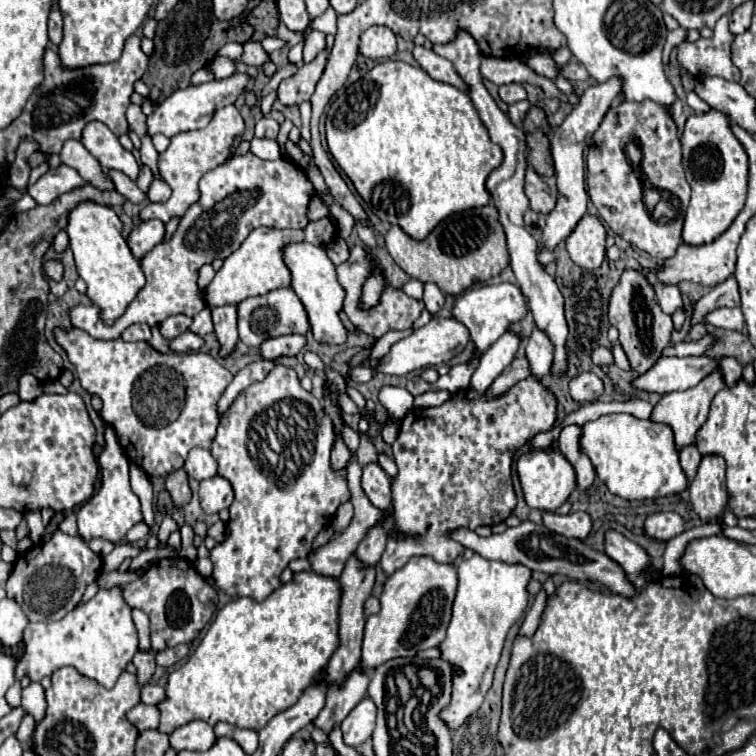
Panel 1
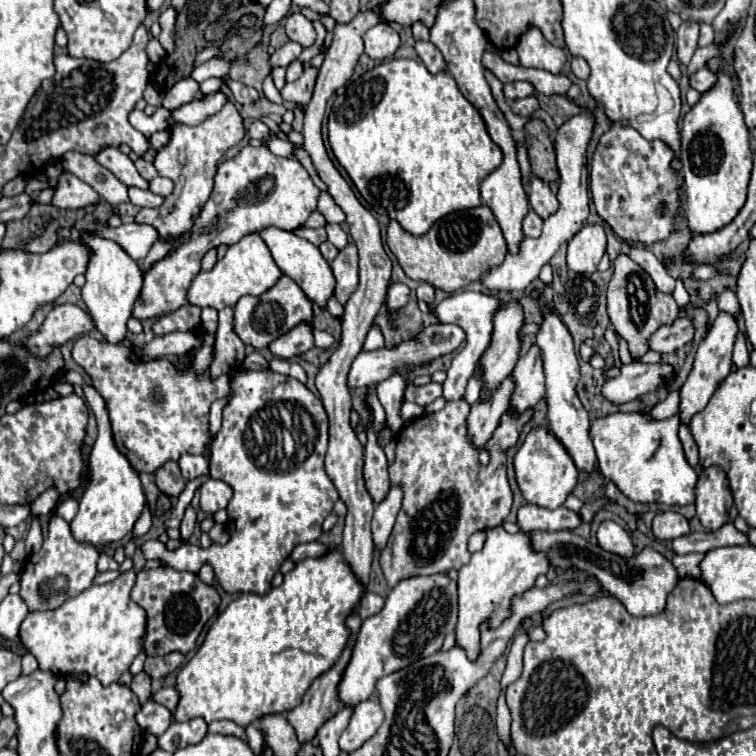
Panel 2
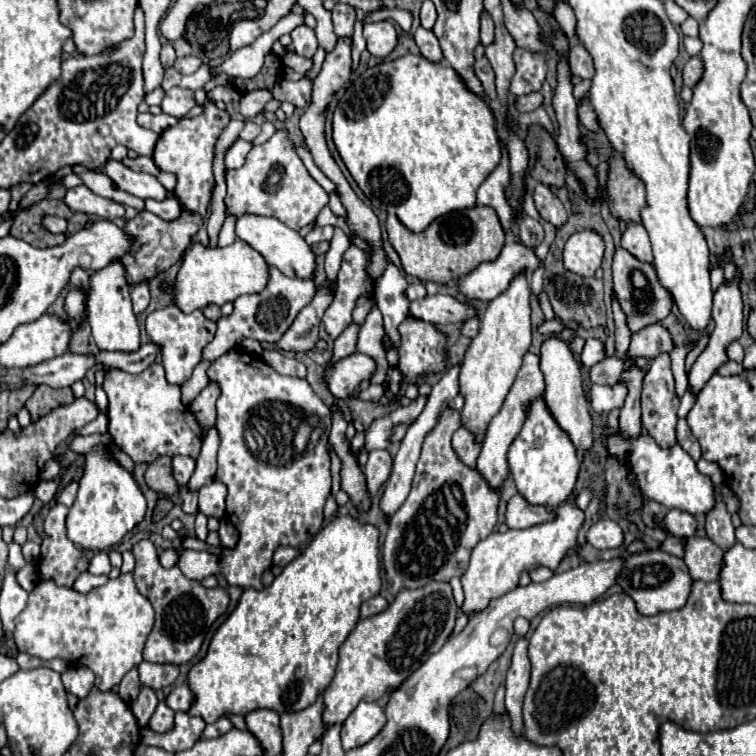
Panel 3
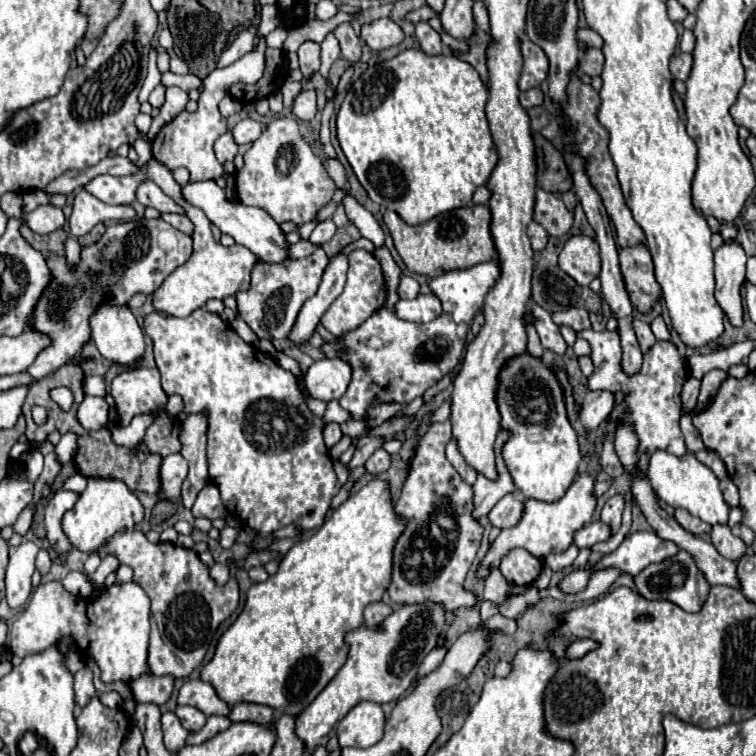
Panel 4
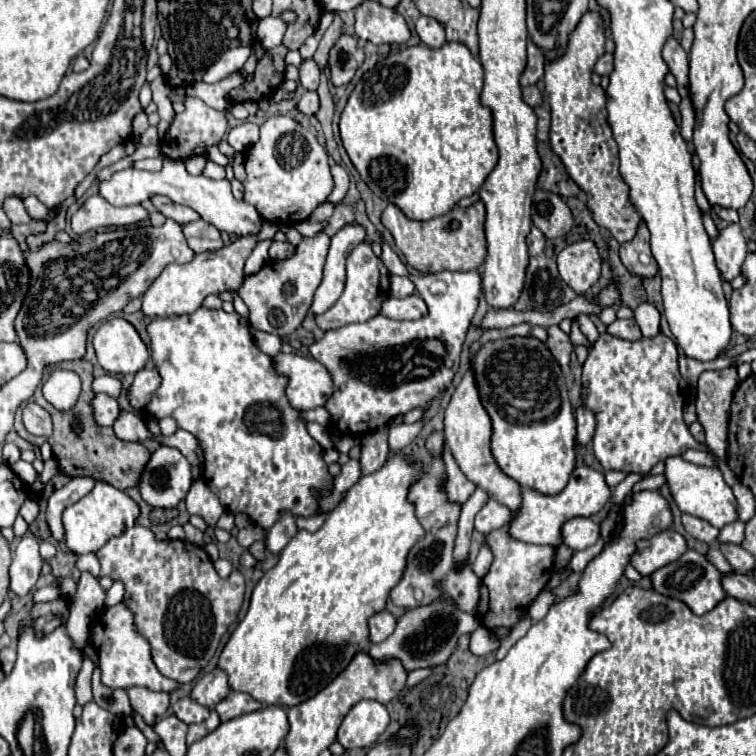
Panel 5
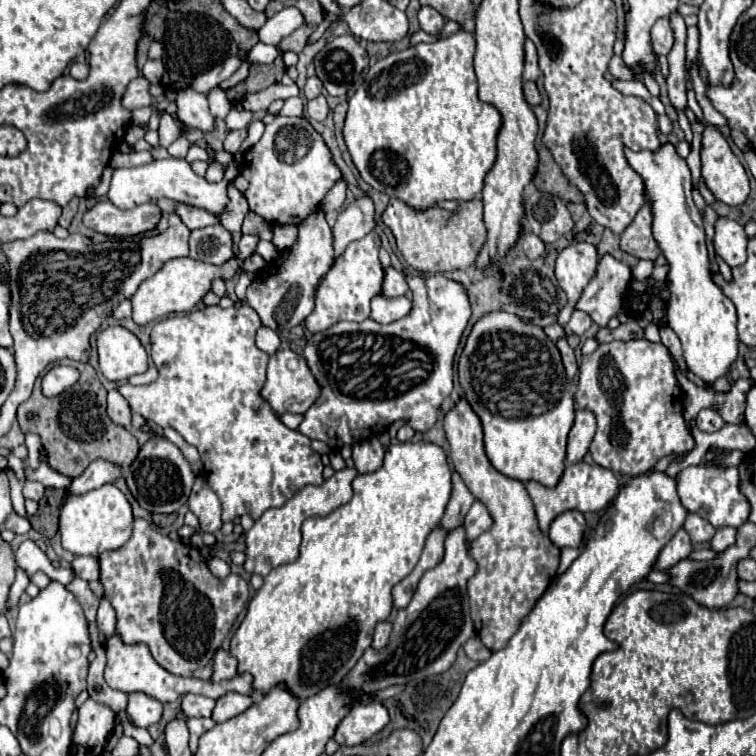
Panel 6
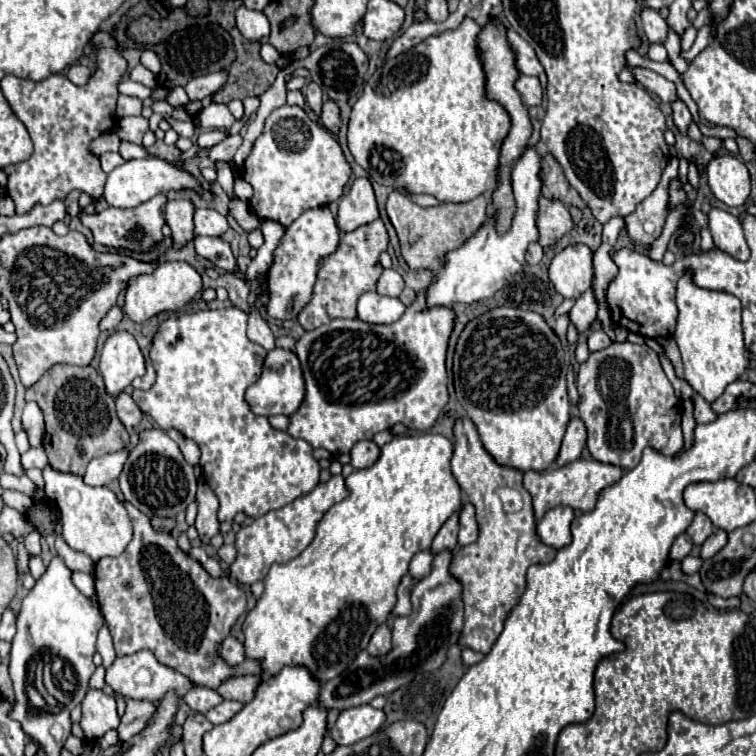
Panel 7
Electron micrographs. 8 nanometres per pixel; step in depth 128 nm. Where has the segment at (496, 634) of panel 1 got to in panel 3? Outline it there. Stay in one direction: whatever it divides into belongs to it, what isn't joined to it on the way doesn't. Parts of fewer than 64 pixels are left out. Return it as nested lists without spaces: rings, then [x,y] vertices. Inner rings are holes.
[[[568,498],[560,506],[552,508],[552,514],[552,520],[524,530],[508,530],[504,534],[492,532],[474,548],[468,570],[462,576],[466,594],[466,602],[462,608],[464,612],[480,612],[492,598],[514,590],[518,586],[520,572],[530,572],[536,566],[548,566],[550,570],[554,570],[560,564],[564,554],[576,544],[576,534],[584,524],[584,512],[576,506],[574,498]]]

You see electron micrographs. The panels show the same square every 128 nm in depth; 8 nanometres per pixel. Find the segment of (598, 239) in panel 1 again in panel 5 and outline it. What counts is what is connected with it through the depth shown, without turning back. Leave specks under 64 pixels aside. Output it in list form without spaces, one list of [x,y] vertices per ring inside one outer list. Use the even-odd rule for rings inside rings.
[[[580,240],[558,254],[558,272],[574,292],[588,292],[600,278],[600,254],[592,240]]]

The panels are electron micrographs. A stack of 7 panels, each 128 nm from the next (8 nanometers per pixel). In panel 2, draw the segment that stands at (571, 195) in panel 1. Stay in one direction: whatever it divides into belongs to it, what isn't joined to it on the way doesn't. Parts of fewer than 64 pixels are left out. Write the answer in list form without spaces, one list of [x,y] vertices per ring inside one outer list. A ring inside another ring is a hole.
[[[578,114],[570,118],[562,128],[558,128],[558,138],[556,138],[556,160],[558,160],[558,170],[560,170],[560,190],[558,190],[558,202],[560,208],[556,214],[552,214],[548,220],[544,220],[544,230],[538,238],[524,238],[518,246],[518,252],[512,254],[508,252],[504,262],[496,268],[490,268],[482,284],[488,290],[498,290],[498,292],[518,292],[526,290],[532,280],[538,278],[540,270],[544,264],[550,262],[550,258],[556,254],[556,250],[568,242],[584,224],[588,218],[588,170],[586,170],[586,148],[592,138],[592,128],[594,120],[590,114]]]

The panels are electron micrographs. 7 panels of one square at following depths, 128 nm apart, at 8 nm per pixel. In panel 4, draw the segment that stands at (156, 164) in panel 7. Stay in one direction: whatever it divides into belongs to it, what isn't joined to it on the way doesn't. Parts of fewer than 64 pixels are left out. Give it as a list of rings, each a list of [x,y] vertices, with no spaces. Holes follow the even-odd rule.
[[[136,166],[136,172],[128,176],[114,178],[104,174],[88,182],[84,188],[106,204],[132,204],[136,200],[136,190],[142,182],[146,182],[146,172],[142,166]],[[202,180],[202,182],[186,182],[184,186],[180,186],[180,192],[182,192],[182,198],[200,208],[206,218],[216,224],[220,228],[222,234],[228,234],[236,240],[236,244],[242,244],[246,246],[248,250],[252,250],[258,260],[262,262],[282,262],[288,258],[288,252],[286,252],[286,238],[284,238],[284,232],[280,230],[280,226],[272,220],[272,216],[268,216],[262,208],[254,208],[254,206],[246,206],[246,204],[240,204],[240,202],[230,202],[226,198],[226,192],[222,186],[216,184],[216,180]]]

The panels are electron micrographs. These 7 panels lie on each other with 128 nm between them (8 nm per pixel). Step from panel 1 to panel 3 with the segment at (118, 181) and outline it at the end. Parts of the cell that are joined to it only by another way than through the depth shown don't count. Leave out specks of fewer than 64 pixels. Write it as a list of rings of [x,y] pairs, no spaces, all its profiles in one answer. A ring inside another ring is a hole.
[[[168,196],[168,200],[164,200],[164,202],[146,200],[146,210],[168,222],[180,218],[180,206],[176,204],[176,200],[172,200],[172,196]]]

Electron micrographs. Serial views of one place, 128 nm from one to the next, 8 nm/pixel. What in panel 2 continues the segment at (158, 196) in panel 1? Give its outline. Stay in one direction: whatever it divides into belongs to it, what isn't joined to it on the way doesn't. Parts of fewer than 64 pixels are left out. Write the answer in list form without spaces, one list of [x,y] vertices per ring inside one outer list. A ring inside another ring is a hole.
[[[156,176],[150,182],[150,190],[156,192],[156,194],[160,194],[160,196],[170,196],[172,194],[172,180],[164,178],[164,176]]]

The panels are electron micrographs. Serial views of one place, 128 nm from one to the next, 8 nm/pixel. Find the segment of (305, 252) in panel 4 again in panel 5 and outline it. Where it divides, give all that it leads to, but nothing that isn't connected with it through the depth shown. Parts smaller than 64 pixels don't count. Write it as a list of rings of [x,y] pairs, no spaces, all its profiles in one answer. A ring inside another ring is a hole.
[[[272,242],[272,246],[270,246],[270,250],[268,250],[268,254],[270,254],[270,258],[272,260],[286,260],[288,256],[292,256],[292,252],[294,252],[296,248],[292,246],[292,244],[288,244],[288,242]]]

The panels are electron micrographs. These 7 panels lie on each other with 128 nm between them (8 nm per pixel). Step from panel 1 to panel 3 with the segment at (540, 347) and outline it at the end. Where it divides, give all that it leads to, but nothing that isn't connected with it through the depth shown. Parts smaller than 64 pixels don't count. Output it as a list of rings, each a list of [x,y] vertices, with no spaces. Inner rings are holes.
[[[526,352],[524,354],[524,364],[506,396],[506,402],[500,410],[500,414],[492,420],[490,428],[488,428],[488,436],[482,444],[482,450],[480,450],[480,456],[478,456],[478,474],[486,480],[486,484],[490,486],[490,490],[494,492],[500,492],[506,478],[508,478],[508,462],[506,462],[506,452],[508,452],[508,446],[512,444],[512,440],[518,436],[522,424],[524,424],[524,412],[528,408],[528,404],[536,398],[536,396],[542,396],[544,392],[544,374],[540,370],[540,356],[538,354],[532,354],[532,352]]]

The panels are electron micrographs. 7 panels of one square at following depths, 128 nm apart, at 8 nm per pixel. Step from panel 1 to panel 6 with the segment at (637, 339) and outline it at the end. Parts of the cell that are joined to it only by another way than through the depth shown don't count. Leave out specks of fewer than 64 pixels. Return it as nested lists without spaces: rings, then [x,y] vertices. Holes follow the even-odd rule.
[[[648,200],[640,208],[632,224],[622,232],[620,248],[642,260],[656,260],[660,256],[660,248],[652,236],[652,220],[652,204]]]

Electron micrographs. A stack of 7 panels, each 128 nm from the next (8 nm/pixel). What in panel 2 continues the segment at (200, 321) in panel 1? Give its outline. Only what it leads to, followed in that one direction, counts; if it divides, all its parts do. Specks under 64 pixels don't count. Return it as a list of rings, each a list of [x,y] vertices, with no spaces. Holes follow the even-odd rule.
[[[204,308],[202,310],[202,330],[208,334],[214,334],[218,326],[218,312],[214,308]]]

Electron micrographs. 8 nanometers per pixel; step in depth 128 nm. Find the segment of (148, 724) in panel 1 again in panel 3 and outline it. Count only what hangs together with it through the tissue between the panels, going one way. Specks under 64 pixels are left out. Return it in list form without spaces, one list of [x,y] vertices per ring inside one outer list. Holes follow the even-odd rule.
[[[166,702],[158,704],[158,708],[150,720],[150,728],[158,734],[166,734],[174,728],[174,710]]]

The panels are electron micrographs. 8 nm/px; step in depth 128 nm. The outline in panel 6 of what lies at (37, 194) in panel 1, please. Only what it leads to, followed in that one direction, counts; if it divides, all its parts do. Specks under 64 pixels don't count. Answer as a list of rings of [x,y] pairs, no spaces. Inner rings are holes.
[[[102,198],[84,214],[84,224],[100,234],[126,238],[154,230],[160,218],[162,210],[158,204],[150,202],[132,210],[120,210],[110,200]]]

